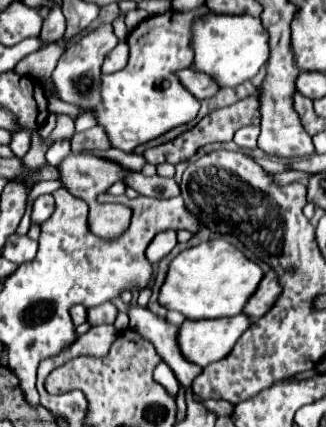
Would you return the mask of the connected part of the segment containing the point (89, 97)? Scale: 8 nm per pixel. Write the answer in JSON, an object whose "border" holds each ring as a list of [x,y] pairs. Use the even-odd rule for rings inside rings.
{"border":[[[102,25],[96,31],[82,37],[80,41],[72,43],[64,51],[56,69],[52,71],[52,81],[56,85],[60,101],[76,105],[80,111],[92,111],[100,105],[100,101],[102,101],[102,97],[100,97],[100,83],[102,83],[100,75],[102,75],[102,71],[100,71],[100,67],[104,63],[106,53],[110,53],[116,47],[116,43],[118,43],[118,37],[114,35],[112,25]]]}

